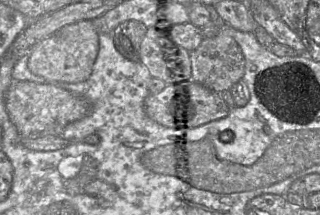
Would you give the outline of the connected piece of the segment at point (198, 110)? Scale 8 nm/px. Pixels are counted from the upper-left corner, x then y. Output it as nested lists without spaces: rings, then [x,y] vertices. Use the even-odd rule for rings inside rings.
[[[194,78],[180,79],[166,86],[157,94],[151,94],[144,101],[147,116],[165,126],[200,126],[228,115],[231,108],[220,94]]]

